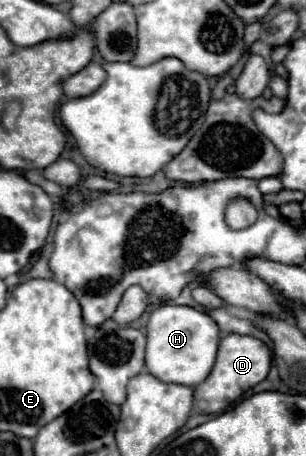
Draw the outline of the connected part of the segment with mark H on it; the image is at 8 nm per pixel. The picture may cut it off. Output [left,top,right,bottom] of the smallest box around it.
[145,304,219,388]

